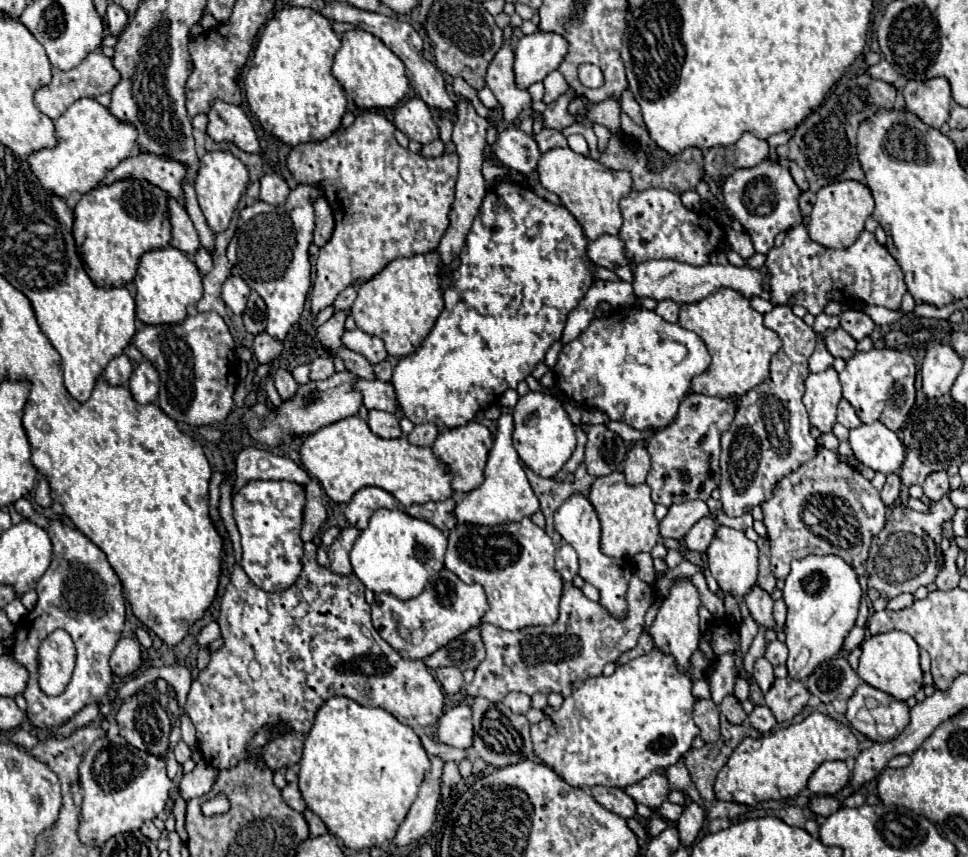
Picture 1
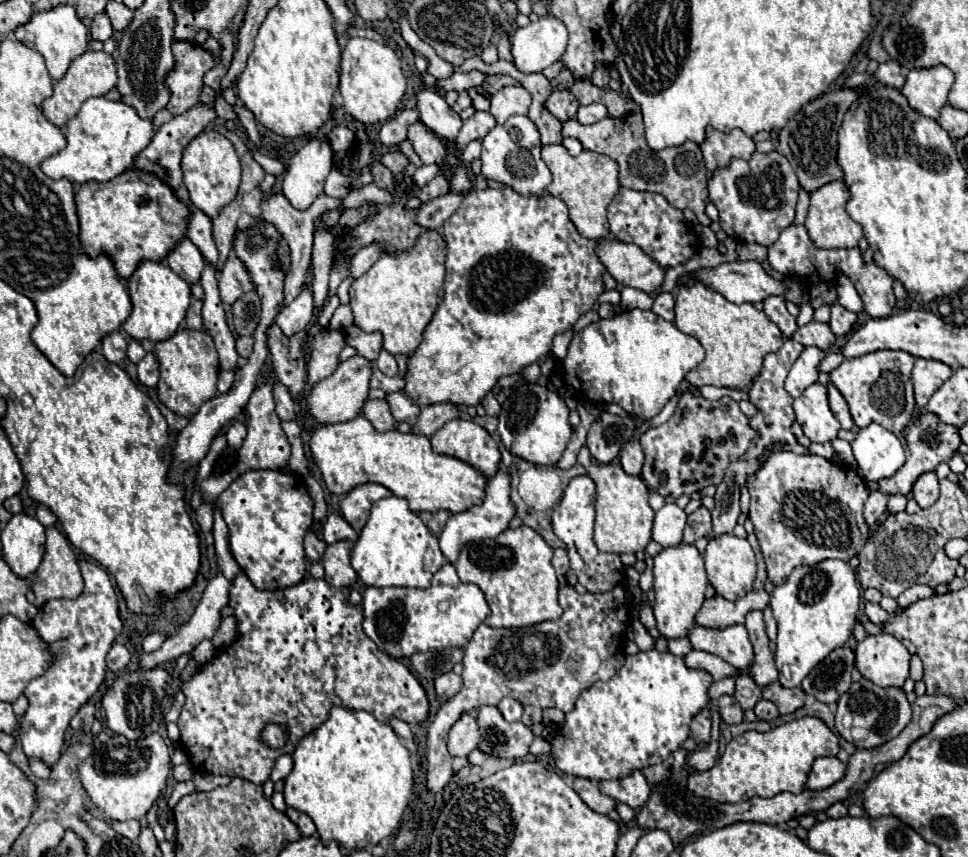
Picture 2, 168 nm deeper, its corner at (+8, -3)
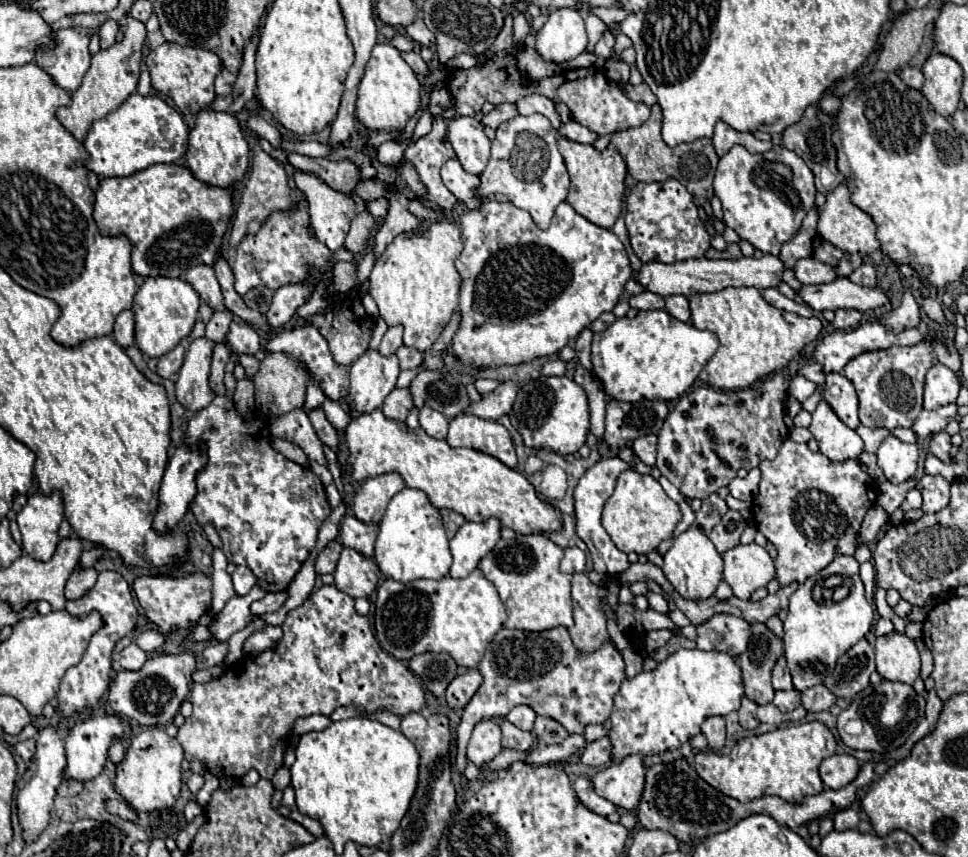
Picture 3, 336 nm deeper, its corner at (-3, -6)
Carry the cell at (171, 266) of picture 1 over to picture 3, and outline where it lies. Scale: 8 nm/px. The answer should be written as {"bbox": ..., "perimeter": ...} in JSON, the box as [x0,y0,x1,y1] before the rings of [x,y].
{"bbox":[135,278,201,358],"perimeter":[[[145,278],[143,286],[135,296],[135,342],[151,358],[161,358],[171,348],[179,344],[181,338],[187,338],[197,320],[201,298],[195,288],[181,278]]]}

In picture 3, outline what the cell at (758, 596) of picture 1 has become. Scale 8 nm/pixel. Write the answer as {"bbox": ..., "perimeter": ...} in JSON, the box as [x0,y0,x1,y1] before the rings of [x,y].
{"bbox":[773,656,793,690],"perimeter":[[[779,656],[779,660],[773,666],[773,688],[775,690],[793,690],[791,674],[787,670],[787,662],[783,656]]]}

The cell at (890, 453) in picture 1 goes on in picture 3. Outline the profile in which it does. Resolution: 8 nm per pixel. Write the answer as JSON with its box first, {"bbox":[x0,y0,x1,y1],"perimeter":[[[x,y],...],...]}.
{"bbox":[877,436,919,484],"perimeter":[[[887,436],[877,450],[877,464],[891,484],[901,484],[913,478],[919,462],[919,448],[915,444],[901,442],[895,436]]]}

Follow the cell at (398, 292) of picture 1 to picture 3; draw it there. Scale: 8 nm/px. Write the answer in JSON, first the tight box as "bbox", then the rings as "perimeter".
{"bbox":[369,222,463,352],"perimeter":[[[433,222],[429,232],[423,236],[407,236],[405,232],[395,236],[381,260],[375,262],[369,276],[369,294],[387,326],[405,328],[405,346],[429,352],[451,314],[457,310],[461,278],[453,262],[461,250],[463,244],[459,238],[459,226],[455,222]]]}

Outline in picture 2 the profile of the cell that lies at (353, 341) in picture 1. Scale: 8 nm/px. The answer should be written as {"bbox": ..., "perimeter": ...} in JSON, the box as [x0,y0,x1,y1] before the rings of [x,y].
{"bbox":[346,325,382,359],"perimeter":[[[352,325],[348,331],[346,331],[346,343],[356,347],[358,353],[366,359],[376,359],[376,355],[380,353],[382,349],[382,333],[380,331],[374,331],[374,333],[366,333],[362,331],[360,327]]]}

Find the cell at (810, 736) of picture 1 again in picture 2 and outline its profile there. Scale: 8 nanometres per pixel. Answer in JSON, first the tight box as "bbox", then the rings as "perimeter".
{"bbox":[688,717,838,803],"perimeter":[[[802,717],[790,723],[782,723],[766,733],[746,731],[734,737],[718,763],[708,771],[692,771],[688,775],[688,787],[696,795],[704,795],[722,803],[738,803],[750,797],[768,797],[780,791],[800,793],[806,785],[810,767],[816,757],[836,755],[838,737],[816,717]]]}

